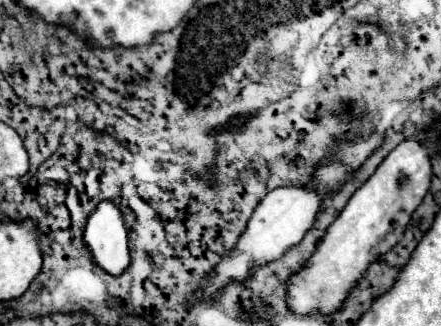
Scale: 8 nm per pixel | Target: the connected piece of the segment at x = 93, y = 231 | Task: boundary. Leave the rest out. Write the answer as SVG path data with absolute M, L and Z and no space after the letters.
M105 200L89 216L83 244L89 248L95 266L111 276L121 276L129 266L127 230L119 208Z

